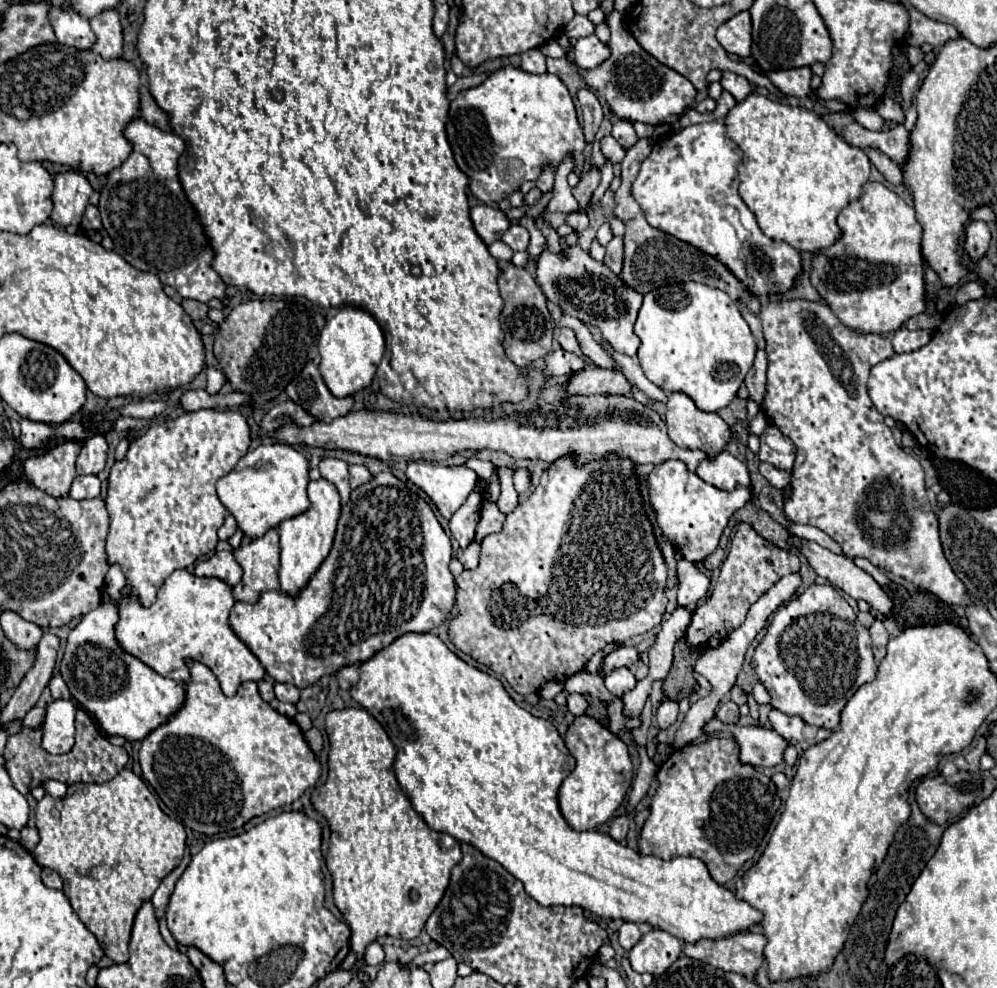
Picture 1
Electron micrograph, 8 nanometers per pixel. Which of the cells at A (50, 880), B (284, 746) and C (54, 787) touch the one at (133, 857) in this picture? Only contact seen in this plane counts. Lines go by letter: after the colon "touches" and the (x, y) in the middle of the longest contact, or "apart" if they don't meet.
A: touches (58, 874)
B: touches (153, 791)
C: touches (59, 797)

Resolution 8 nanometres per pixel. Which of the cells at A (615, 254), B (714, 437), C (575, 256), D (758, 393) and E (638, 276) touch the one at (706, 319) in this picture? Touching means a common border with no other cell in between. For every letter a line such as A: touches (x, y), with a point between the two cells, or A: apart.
A: apart
B: touches (692, 400)
C: touches (634, 329)
D: touches (751, 366)
E: touches (696, 282)

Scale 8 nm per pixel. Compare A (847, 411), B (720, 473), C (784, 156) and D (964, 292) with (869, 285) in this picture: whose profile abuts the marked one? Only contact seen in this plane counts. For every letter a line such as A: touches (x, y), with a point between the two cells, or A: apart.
A: touches (847, 326)
B: apart
C: touches (838, 215)
D: apart

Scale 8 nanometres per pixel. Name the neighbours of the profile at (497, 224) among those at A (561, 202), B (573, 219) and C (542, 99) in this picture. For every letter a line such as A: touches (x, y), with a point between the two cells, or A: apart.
A: apart
B: apart
C: touches (486, 204)

